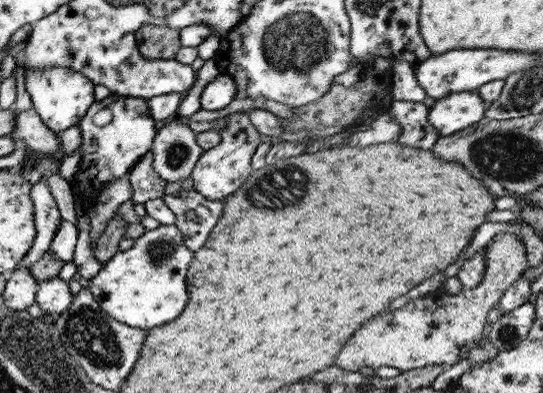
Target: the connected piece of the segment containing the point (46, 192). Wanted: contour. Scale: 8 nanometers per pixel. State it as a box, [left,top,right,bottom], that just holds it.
[18,177,62,269]

